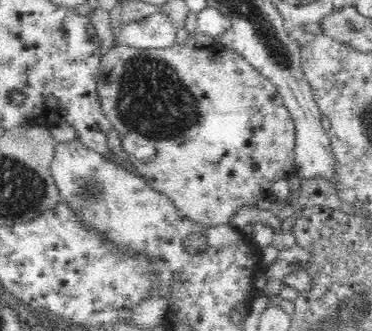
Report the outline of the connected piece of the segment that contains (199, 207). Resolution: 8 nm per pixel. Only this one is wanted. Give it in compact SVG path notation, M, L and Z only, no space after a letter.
M178 42L166 48L135 48L117 44L115 47L106 47L100 61L100 72L97 74L97 91L99 103L103 114L108 118L119 132L121 144L125 153L129 156L130 170L137 176L141 176L147 184L156 191L163 193L173 204L177 206L179 215L187 217L205 227L229 224L233 215L243 205L253 205L258 201L268 200L273 194L271 188L279 180L287 180L294 174L295 147L296 147L296 126L290 112L283 103L281 94L277 91L276 85L267 79L257 68L253 67L243 56L227 46L212 45L202 48L191 49L183 47Z

